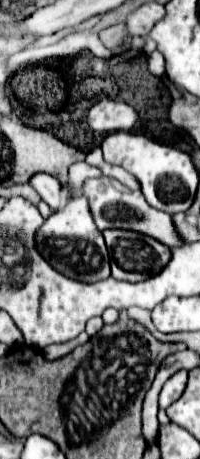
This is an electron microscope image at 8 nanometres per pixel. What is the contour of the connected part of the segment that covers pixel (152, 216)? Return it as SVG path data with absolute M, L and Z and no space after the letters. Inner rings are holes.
M93 178L83 184L83 194L89 198L89 206L91 206L95 224L101 232L111 230L111 228L133 230L133 232L155 238L157 242L169 246L171 250L177 246L183 246L181 238L177 238L177 230L173 230L173 218L161 210L151 208L139 190L131 192L129 188L125 188L121 182L113 178Z

